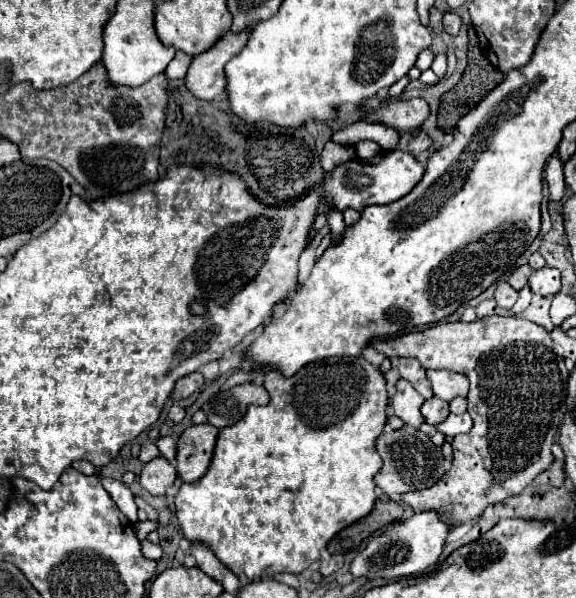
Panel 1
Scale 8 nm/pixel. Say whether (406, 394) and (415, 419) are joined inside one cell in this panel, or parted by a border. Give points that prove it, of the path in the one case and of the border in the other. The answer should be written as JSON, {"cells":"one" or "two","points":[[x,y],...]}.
{"cells":"one","points":[[409,407]]}

